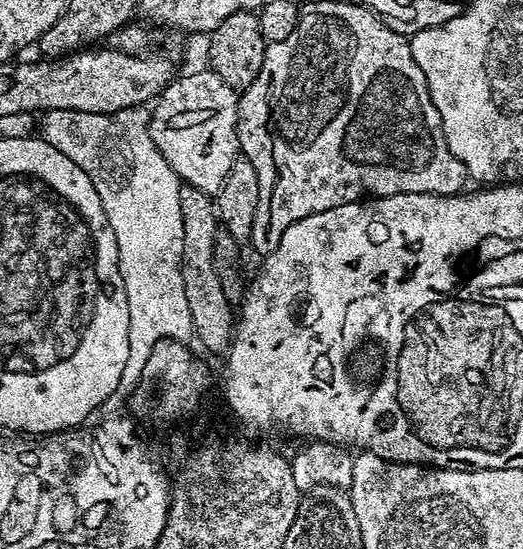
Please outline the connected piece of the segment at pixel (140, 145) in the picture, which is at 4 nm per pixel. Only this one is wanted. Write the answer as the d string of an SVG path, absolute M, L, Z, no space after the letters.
M133 106L120 112L111 114L97 114L96 112L76 112L75 110L47 110L40 118L40 136L52 148L59 152L64 152L72 164L76 164L88 175L88 180L92 180L92 188L96 188L96 196L100 196L100 204L104 204L104 216L108 216L108 224L112 228L112 236L116 236L116 248L118 249L118 267L120 276L124 280L124 292L128 292L128 364L124 364L124 376L120 376L120 384L116 384L114 398L129 399L133 395L134 389L138 386L138 381L142 378L144 366L148 364L148 358L152 356L152 348L156 348L158 342L165 338L175 340L186 340L194 333L192 324L192 312L188 312L188 299L184 296L184 276L182 275L182 253L184 252L184 220L180 220L180 188L183 183L180 181L178 173L160 156L156 144L150 135L150 110L146 106Z

